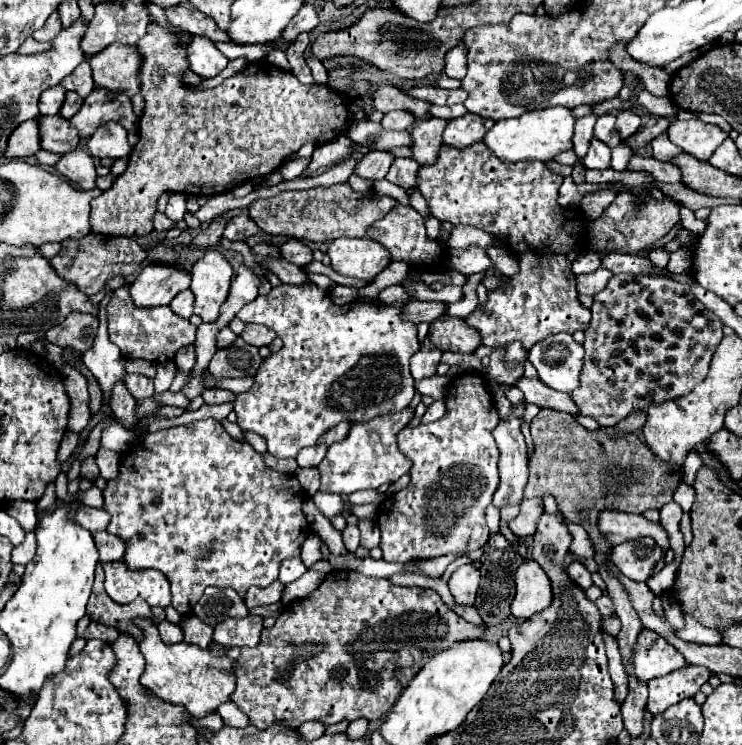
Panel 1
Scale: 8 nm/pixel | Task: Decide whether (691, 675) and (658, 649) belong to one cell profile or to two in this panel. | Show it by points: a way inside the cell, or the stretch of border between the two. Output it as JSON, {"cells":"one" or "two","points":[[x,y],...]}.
{"cells":"two","points":[[647,683],[654,678],[671,674],[674,670],[679,670],[687,665]]}

